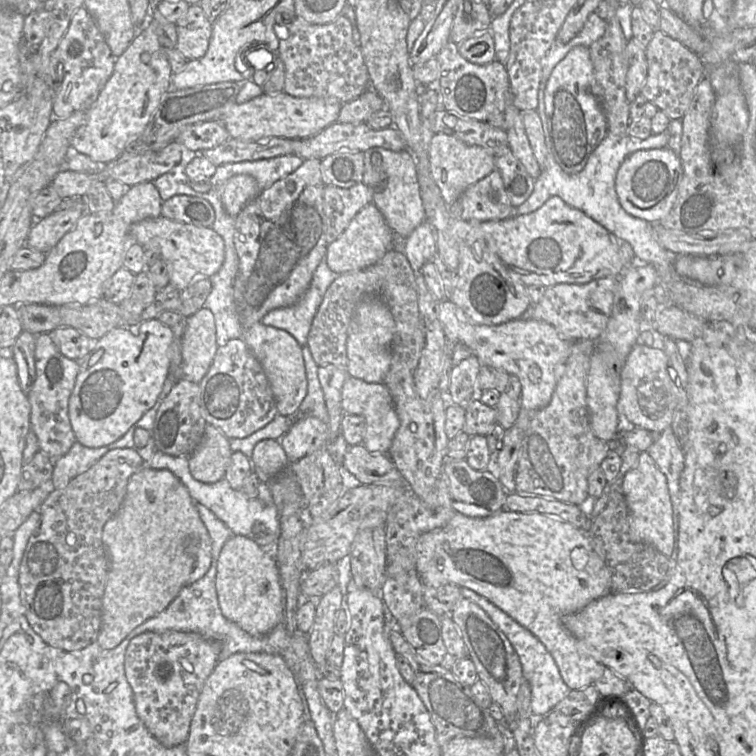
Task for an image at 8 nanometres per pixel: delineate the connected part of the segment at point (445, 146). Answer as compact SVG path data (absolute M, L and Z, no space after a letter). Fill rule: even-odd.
M435 133L429 146L429 164L432 178L444 202L450 205L469 186L483 179L495 169L495 157L480 146L466 144L451 135Z

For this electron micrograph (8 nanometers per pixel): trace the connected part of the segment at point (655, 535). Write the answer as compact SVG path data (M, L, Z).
M647 451L640 453L637 465L626 473L623 493L629 511L631 540L649 544L661 554L670 557L674 549L673 506L666 476Z

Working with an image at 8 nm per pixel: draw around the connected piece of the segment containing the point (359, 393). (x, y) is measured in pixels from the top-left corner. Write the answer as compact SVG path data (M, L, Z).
M347 377L341 390L341 406L345 414L365 418L366 431L362 445L373 454L387 454L400 424L388 387L383 383L366 383Z

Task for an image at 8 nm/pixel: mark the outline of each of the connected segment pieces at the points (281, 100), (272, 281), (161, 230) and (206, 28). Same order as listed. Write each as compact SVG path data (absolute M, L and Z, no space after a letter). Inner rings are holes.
M284 91L270 95L263 93L242 104L235 103L222 116L222 123L233 139L243 141L257 141L272 137L307 138L316 135L329 125L337 122L342 103L335 98L328 97L293 97Z
M305 159L294 172L262 190L237 215L234 241L239 267L234 297L244 331L262 322L270 311L295 304L309 288L328 246L324 188L321 160Z
M159 216L134 223L130 235L133 241L143 246L144 251L150 248L159 254L159 258L167 264L170 283L180 291L198 278L213 276L224 262L224 240L212 227L176 222Z
M199 4L190 5L184 16L176 24L176 49L188 60L202 58L212 35L212 24Z

